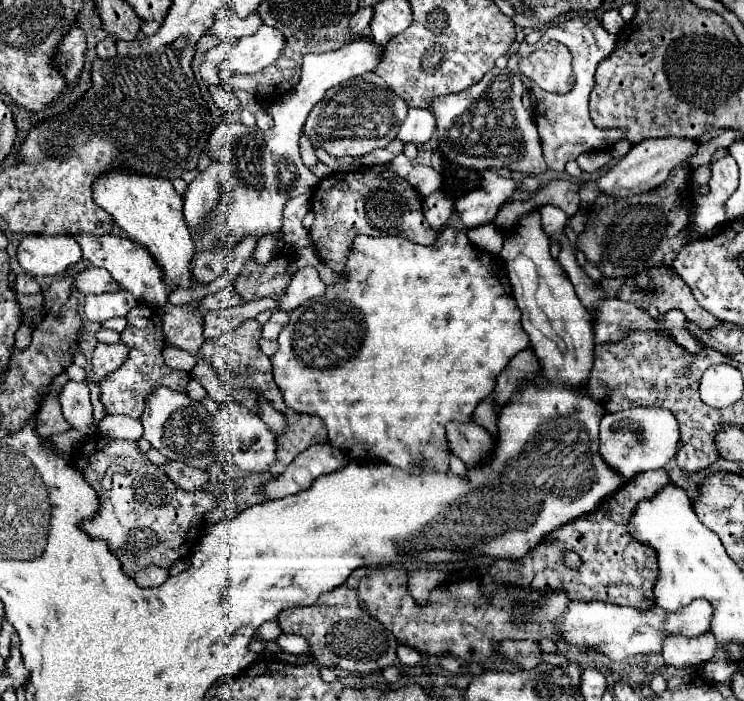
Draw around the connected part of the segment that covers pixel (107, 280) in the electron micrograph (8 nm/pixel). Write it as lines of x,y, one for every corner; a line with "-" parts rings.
88,267
76,277
76,289
84,295
88,295
88,293
108,293
108,291
120,291
120,283
116,283
108,271

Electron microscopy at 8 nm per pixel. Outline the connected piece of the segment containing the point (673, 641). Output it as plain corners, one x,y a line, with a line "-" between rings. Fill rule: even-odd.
710,631
694,639
674,635
666,639
662,655
664,655
666,665
684,669
684,667
694,667
694,665
702,665
710,661
714,655
714,647
716,647
716,641

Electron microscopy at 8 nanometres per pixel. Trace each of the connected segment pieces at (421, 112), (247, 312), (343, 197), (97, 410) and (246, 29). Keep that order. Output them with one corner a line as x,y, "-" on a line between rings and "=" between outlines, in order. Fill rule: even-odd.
408,109
408,115
398,131
398,139
404,143
410,141
414,145
424,145
426,141
430,141
434,125
436,119
428,109
=
264,297
264,299
256,299
256,301
248,301
240,307
232,307
232,309
220,309
220,311
208,311
204,315
204,337
220,337
222,333
236,329
242,321
246,319
254,319
258,313
262,311
278,311
280,301
272,299
272,297
=
390,163
370,167
360,175
342,175
334,187
318,185
312,195
312,211
316,215
316,221
310,229
312,243
318,249
322,261
332,263
336,271
344,269
354,237
358,235
398,235
418,245
432,245
438,237
438,233
424,219
422,195
406,179
396,175
-
354,179
360,179
360,183
354,185
=
98,343
94,353
92,353
92,369
88,373
88,387
92,391
92,407
94,407
94,423
100,423
106,417
106,409
100,403
100,379
104,379
108,373
116,371
128,355
128,347
124,343
114,343
114,345
104,345
=
226,7
216,15
216,21
210,33
220,41
236,41
244,35
252,35
260,25
262,25
262,19
258,15
250,15
250,19
238,19
232,7

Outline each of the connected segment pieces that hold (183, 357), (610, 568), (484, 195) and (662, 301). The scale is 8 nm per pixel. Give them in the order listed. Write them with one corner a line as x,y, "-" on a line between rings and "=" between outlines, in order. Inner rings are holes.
166,345
162,349
162,357
164,357
164,363
170,369
174,369
174,371
186,371
186,373
190,373
192,367
194,367
192,355
188,351
184,351
184,349
174,347
174,345
=
660,469
660,471
646,471
646,473
640,473
636,477
632,477
624,487
620,487
614,495
610,495
608,499
604,499
596,511
592,513
586,513
582,517
578,517
576,521
572,523
566,523
562,527
558,527
556,531
548,533
532,551
528,551
522,559
516,559
516,561
510,561
510,559
496,559
490,567
490,571
482,577
482,587
484,587
484,593
488,595
486,587
492,587
492,585
526,585
526,587
536,587
536,589
564,589
568,591
570,599
574,601
608,601
608,603
614,603
614,605
632,605
632,607
638,607
638,609
648,609
652,607
654,603
654,595
652,595
652,587
656,583
656,575
658,575
658,569
656,569
656,551
652,551
650,545
644,545
640,541
636,541
630,533
628,533
628,523
630,523
630,517
632,513
636,511
636,505
644,499
650,499
656,495
656,491
660,493
668,483
672,483
670,475
666,469
-
568,549
574,549
580,557
582,557
582,565
578,569
568,569
564,567
560,561
562,561
562,553
568,551
=
480,171
480,175
484,179
484,187
456,199
456,213
466,229
476,229
480,225
492,223
500,203
510,199
516,191
514,179
498,177
492,171
=
654,267
654,269
648,271
648,273
640,273
640,275
628,277
628,279
624,281
624,285
618,289
616,297
634,303
634,305
640,307
640,309
646,309
648,305
654,305
658,311
680,309
680,311
688,317
688,321
690,321
694,327
700,327
700,329
714,329
714,327
720,327
720,325
722,325
720,319
716,319
714,315
710,315
708,311
704,311
704,309
696,303
696,299
694,299
694,295
692,295
690,287
680,279
680,275
676,275
674,271
670,271
668,267

